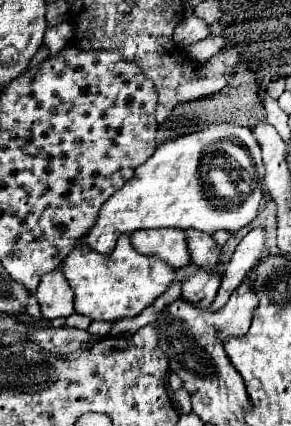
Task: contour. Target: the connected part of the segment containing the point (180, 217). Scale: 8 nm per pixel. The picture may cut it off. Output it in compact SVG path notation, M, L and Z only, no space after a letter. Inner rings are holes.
M210 124L200 132L192 132L186 136L178 136L176 140L168 140L156 148L156 152L142 166L136 168L134 176L114 192L100 208L100 216L94 228L86 234L86 242L90 248L98 252L110 252L116 246L118 236L132 234L140 228L196 228L202 232L228 230L236 232L242 226L250 224L256 216L263 200L263 191L252 192L240 206L214 206L210 198L206 198L206 190L202 186L200 162L204 148L222 140L232 138L234 124Z

